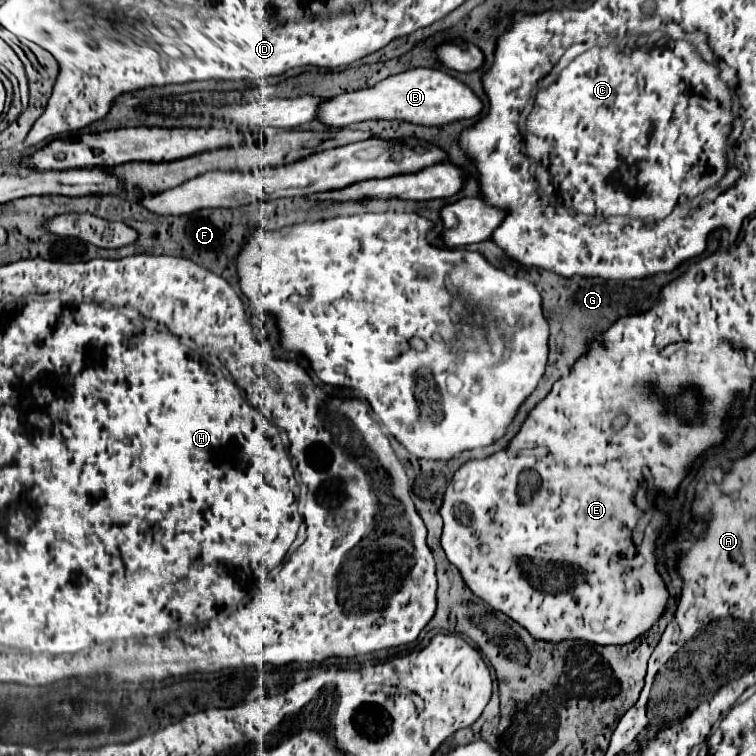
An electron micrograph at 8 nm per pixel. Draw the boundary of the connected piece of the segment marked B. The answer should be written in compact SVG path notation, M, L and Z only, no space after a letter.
M412 68L402 74L388 76L372 88L348 92L330 98L322 104L318 120L330 128L346 128L362 120L404 120L422 126L444 126L460 120L474 118L482 112L484 102L474 94L474 90L462 80L434 68Z

